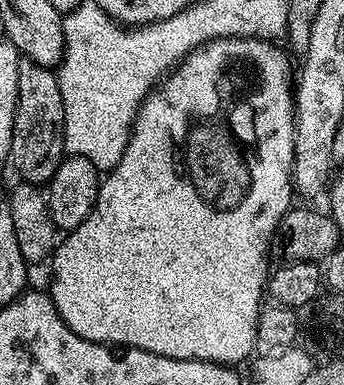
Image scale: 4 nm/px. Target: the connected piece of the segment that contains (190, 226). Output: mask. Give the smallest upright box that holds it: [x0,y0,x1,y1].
[49,35,295,365]

